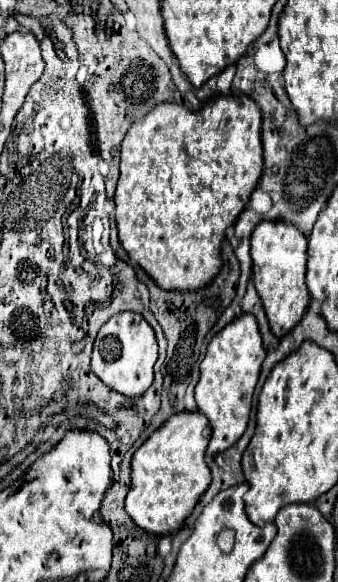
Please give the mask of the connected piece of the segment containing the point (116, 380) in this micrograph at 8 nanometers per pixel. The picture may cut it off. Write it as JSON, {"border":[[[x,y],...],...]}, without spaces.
{"border":[[[123,311],[111,317],[101,329],[93,345],[91,371],[113,391],[137,397],[143,395],[153,383],[153,365],[157,361],[157,341],[149,323],[131,311]]]}

